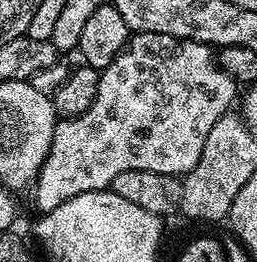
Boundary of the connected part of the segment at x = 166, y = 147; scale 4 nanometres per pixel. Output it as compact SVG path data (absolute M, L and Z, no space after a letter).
M132 34L129 42L125 45L125 50L106 69L100 70L100 74L99 91L95 95L95 103L91 103L91 107L87 107L87 111L83 111L83 115L66 117L57 122L55 135L51 139L51 151L47 151L47 159L42 163L39 175L31 189L33 201L41 208L42 214L49 213L55 207L59 207L59 203L67 203L67 199L75 199L75 195L109 189L115 175L121 174L122 171L159 171L159 175L171 175L172 177L181 177L190 173L195 167L195 163L199 163L199 155L203 155L203 143L207 143L207 135L211 132L211 127L215 127L215 123L219 123L219 119L224 113L230 112L232 105L229 104L232 103L233 96L235 96L235 101L239 93L238 82L234 81L233 77L227 75L227 71L221 68L218 58L210 46L187 39L175 39L171 35Z

